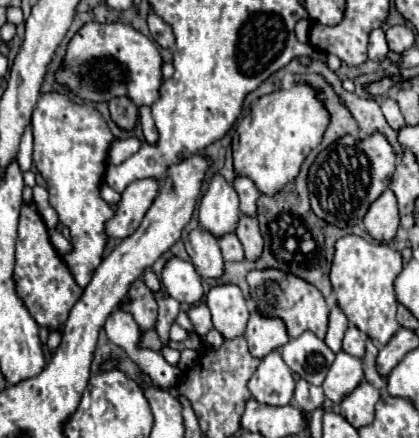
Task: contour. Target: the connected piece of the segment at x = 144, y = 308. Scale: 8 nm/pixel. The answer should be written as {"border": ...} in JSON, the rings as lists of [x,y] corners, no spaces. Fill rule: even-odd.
{"border":[[[142,280],[132,282],[132,286],[126,294],[126,300],[120,304],[120,310],[132,314],[132,318],[140,326],[140,332],[152,330],[156,326],[158,304],[156,304],[154,294],[148,288],[144,288]]]}

